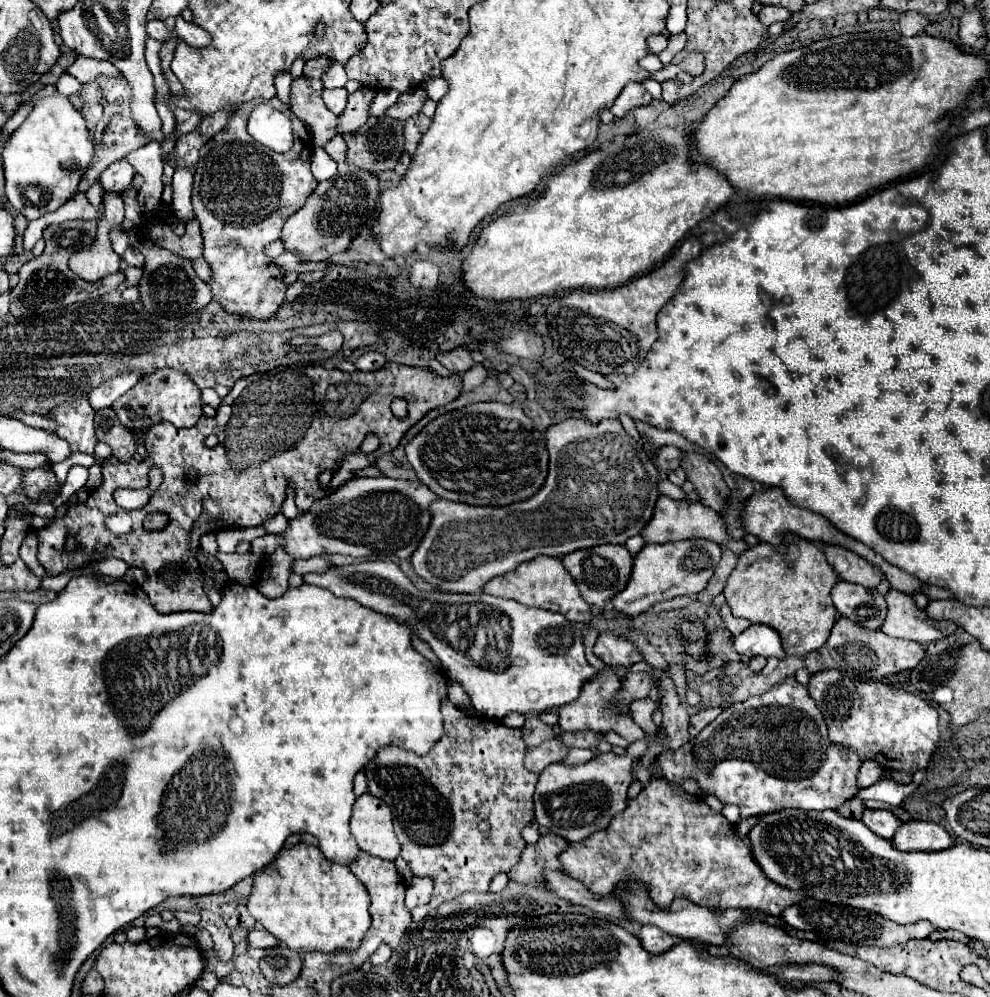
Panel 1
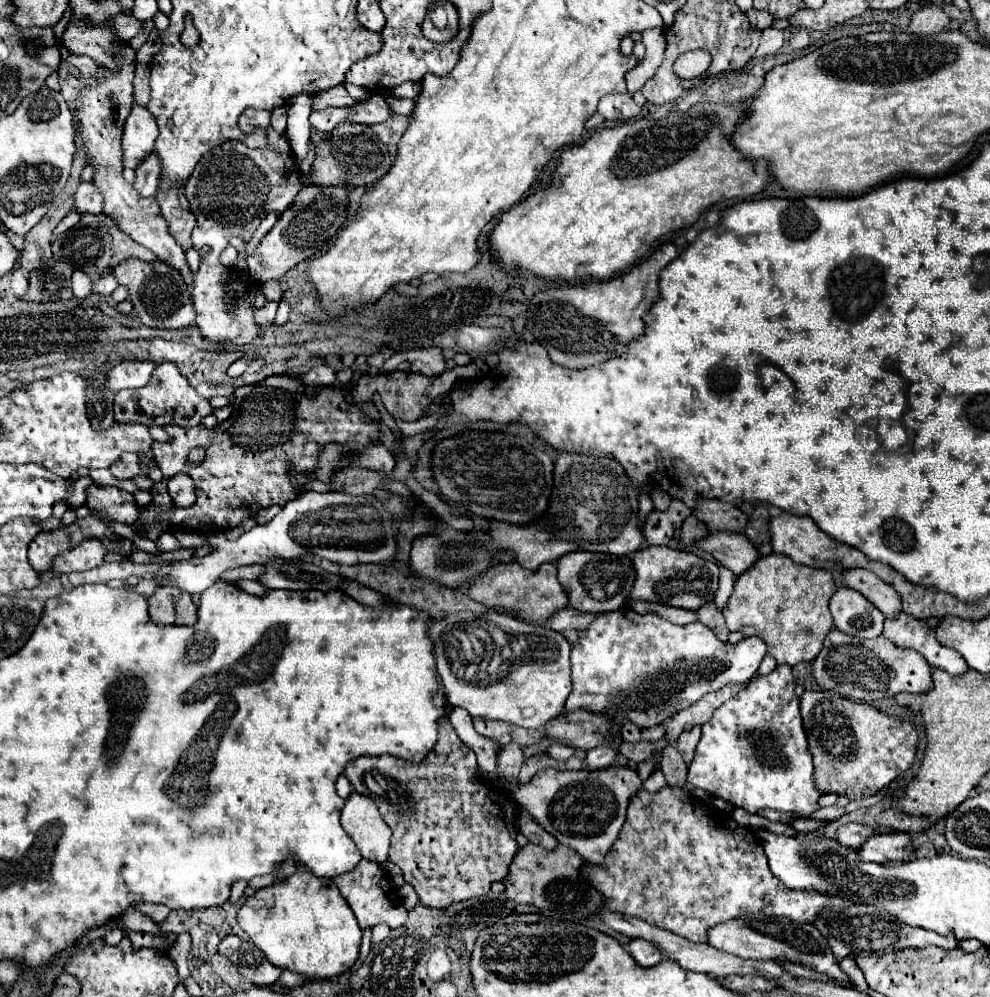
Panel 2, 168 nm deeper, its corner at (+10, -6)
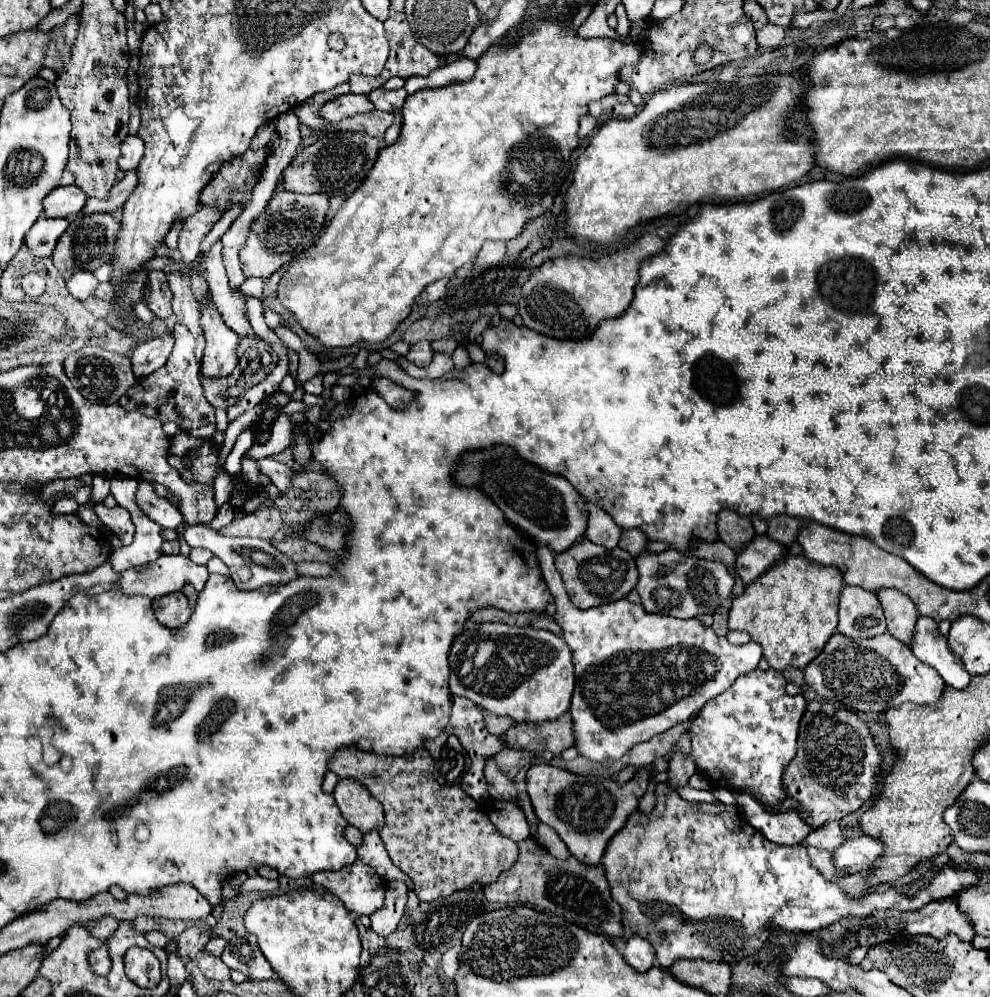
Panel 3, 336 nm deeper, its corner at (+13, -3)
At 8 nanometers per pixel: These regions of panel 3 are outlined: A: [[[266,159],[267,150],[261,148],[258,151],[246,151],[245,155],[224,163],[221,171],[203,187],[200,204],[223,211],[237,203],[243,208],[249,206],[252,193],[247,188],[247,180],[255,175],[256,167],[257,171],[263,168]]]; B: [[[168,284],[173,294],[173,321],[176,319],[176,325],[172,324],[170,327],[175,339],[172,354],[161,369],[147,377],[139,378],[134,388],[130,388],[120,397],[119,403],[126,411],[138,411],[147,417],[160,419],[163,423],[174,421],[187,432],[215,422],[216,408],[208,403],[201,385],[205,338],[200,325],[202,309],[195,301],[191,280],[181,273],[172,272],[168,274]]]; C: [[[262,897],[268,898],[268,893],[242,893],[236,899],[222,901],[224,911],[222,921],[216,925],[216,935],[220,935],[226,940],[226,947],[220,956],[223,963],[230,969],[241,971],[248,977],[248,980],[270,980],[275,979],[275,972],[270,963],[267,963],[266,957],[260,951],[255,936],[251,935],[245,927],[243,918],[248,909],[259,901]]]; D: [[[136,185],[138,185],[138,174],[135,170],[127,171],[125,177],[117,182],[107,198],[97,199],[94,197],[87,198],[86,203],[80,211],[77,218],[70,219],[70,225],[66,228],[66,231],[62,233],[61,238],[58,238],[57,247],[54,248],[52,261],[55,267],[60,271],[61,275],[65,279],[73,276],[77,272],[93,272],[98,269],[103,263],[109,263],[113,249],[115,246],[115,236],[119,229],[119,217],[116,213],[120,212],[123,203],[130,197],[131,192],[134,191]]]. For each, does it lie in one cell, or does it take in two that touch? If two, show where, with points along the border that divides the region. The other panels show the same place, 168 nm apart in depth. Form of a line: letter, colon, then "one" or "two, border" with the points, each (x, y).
A: one
B: one
C: one
D: two, border (115, 213), (94, 212), (79, 216)

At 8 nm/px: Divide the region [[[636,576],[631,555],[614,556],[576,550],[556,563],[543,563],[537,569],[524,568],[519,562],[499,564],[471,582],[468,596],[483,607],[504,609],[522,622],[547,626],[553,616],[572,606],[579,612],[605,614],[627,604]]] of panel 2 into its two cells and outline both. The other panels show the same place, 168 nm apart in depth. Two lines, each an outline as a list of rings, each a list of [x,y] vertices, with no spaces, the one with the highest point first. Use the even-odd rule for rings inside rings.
[[[576,550],[556,562],[558,581],[568,594],[570,605],[579,612],[605,614],[627,604],[636,576],[631,555],[614,556]]]
[[[519,562],[499,564],[471,582],[468,596],[483,607],[504,609],[522,622],[547,626],[553,616],[570,606],[568,594],[558,581],[556,563],[543,563],[537,569],[524,568]]]

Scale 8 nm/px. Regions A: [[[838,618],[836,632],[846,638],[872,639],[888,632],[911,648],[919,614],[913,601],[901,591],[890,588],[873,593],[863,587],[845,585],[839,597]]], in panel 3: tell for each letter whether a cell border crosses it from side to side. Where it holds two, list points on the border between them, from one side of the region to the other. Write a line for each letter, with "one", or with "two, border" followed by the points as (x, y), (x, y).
A: two, border (877, 593), (877, 598), (886, 619), (887, 631)

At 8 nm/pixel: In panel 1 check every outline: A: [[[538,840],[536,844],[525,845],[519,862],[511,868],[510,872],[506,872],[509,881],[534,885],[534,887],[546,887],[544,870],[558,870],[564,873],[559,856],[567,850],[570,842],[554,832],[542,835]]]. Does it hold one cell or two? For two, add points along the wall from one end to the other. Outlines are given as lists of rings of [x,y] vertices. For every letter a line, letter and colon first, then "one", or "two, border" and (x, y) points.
A: one

